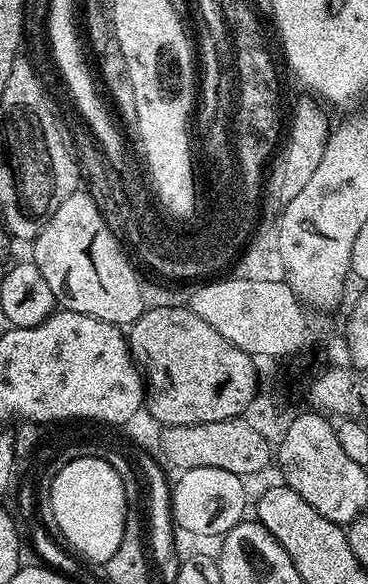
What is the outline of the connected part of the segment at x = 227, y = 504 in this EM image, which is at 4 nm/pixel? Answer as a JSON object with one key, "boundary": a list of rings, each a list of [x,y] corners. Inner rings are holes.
{"boundary":[[[212,467],[184,469],[172,487],[174,525],[204,536],[222,536],[244,517],[247,494],[242,477]]]}

